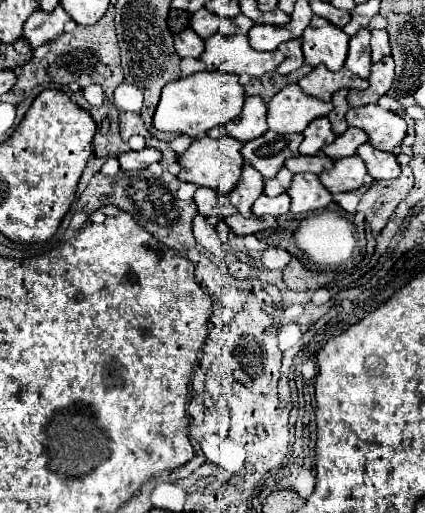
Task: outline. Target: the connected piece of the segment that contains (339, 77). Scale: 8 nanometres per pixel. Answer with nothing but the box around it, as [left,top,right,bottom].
[299,64,369,102]

